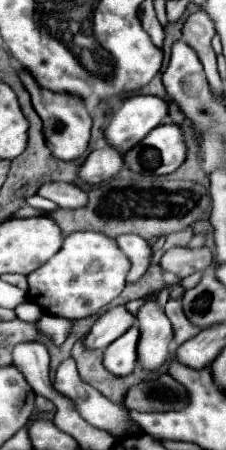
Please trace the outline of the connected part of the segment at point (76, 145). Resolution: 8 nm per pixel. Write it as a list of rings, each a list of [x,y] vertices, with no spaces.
[[[20,70],[20,78],[22,78],[22,84],[26,86],[26,90],[30,92],[32,96],[32,104],[34,104],[34,110],[38,112],[38,116],[42,118],[44,122],[44,140],[46,140],[46,146],[50,148],[50,152],[58,158],[58,160],[64,160],[64,162],[70,162],[70,160],[78,160],[86,148],[88,148],[88,140],[90,140],[90,126],[92,126],[92,120],[86,112],[86,106],[82,104],[82,100],[78,100],[76,96],[66,96],[66,94],[54,94],[54,92],[48,92],[44,88],[40,88],[36,84],[36,80],[26,72],[26,70]]]

